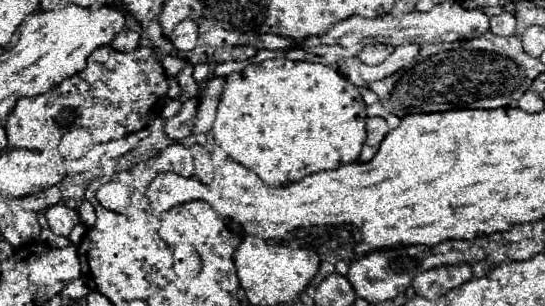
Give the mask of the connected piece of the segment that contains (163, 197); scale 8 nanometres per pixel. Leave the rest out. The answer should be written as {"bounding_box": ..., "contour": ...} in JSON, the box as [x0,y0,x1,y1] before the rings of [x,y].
{"bounding_box":[145,175,231,215],"contour":[[[157,175],[145,189],[145,197],[149,199],[151,211],[153,213],[163,213],[169,211],[171,207],[201,199],[207,201],[219,215],[229,215],[231,213],[231,203],[221,199],[217,193],[209,191],[207,185],[203,185],[197,179],[185,179],[179,175]]]}

